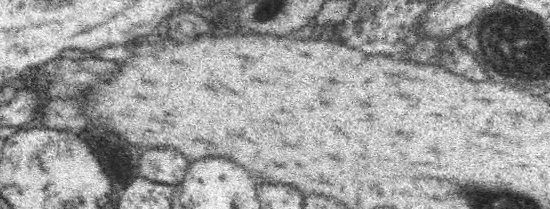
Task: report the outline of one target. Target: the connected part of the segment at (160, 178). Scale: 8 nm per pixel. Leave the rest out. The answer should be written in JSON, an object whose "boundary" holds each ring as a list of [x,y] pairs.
{"boundary":[[[174,149],[148,151],[140,157],[138,163],[140,177],[156,183],[166,183],[166,185],[174,185],[182,181],[186,169],[188,169],[188,161],[184,159],[184,155],[180,155]]]}

